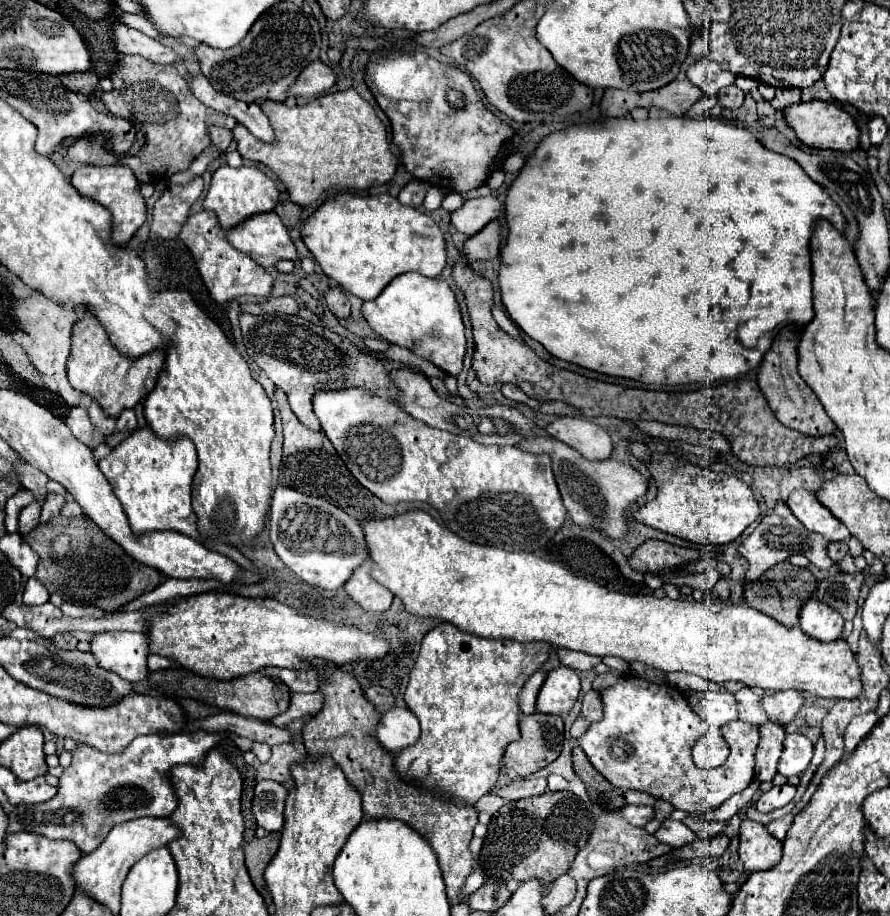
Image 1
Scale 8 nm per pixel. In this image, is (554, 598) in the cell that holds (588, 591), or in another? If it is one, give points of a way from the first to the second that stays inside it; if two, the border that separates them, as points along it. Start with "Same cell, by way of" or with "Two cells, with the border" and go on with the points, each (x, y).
Same cell, by way of (571, 601)

